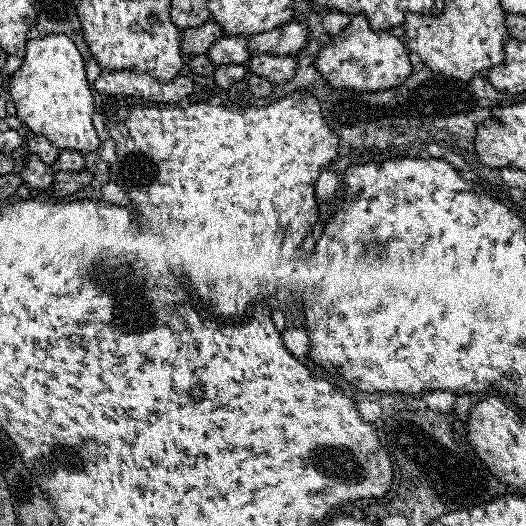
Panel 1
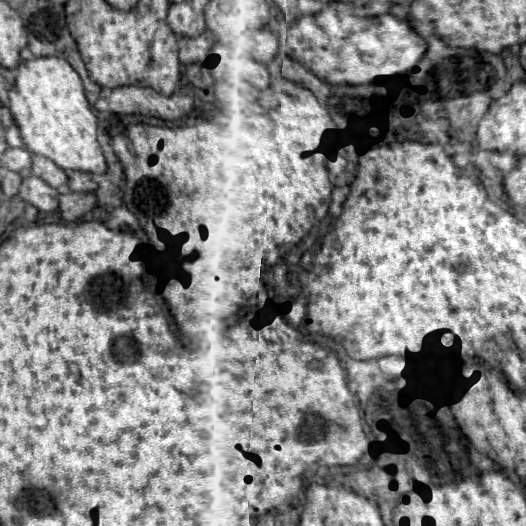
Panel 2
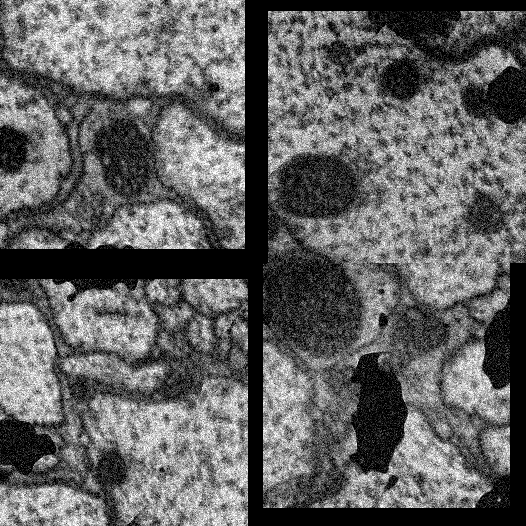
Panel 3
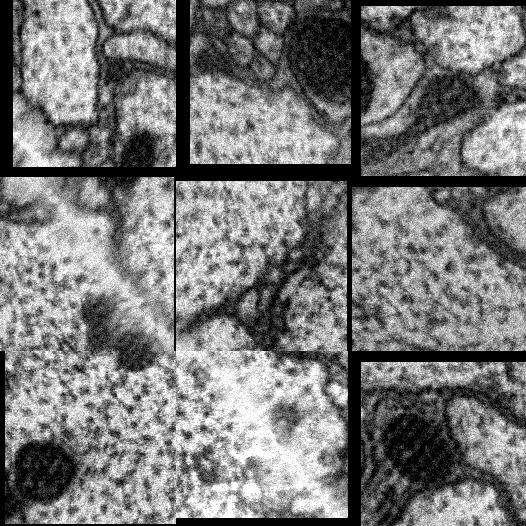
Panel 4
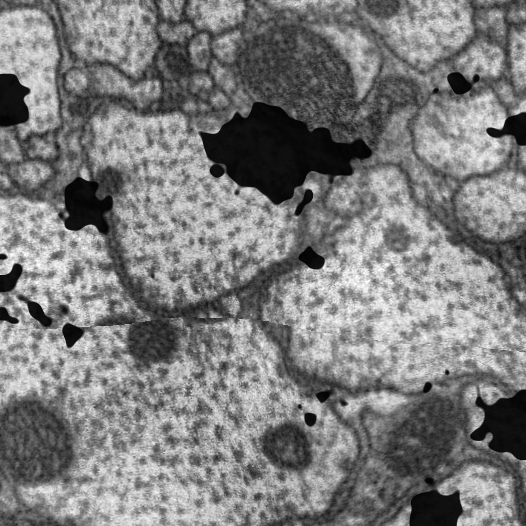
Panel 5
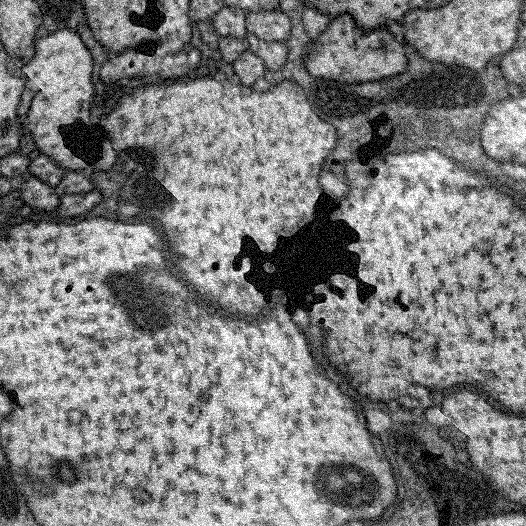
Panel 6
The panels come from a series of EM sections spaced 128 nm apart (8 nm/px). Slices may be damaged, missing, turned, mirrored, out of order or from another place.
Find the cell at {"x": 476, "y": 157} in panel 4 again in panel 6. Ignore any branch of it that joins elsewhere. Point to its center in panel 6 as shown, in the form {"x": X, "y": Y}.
{"x": 523, "y": 131}

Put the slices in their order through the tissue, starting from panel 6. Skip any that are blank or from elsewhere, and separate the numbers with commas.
6, 1, 2, 4, 3, 5

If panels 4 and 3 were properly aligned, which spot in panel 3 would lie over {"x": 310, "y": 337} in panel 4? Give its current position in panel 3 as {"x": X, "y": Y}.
{"x": 43, "y": 45}

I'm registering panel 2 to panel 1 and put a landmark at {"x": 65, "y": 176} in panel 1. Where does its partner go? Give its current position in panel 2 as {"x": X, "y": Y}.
{"x": 79, "y": 201}

